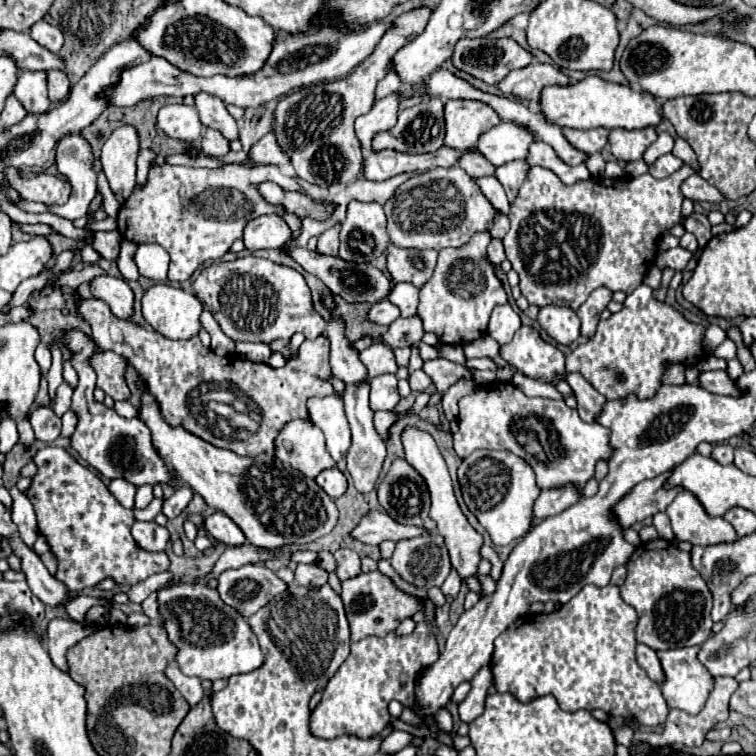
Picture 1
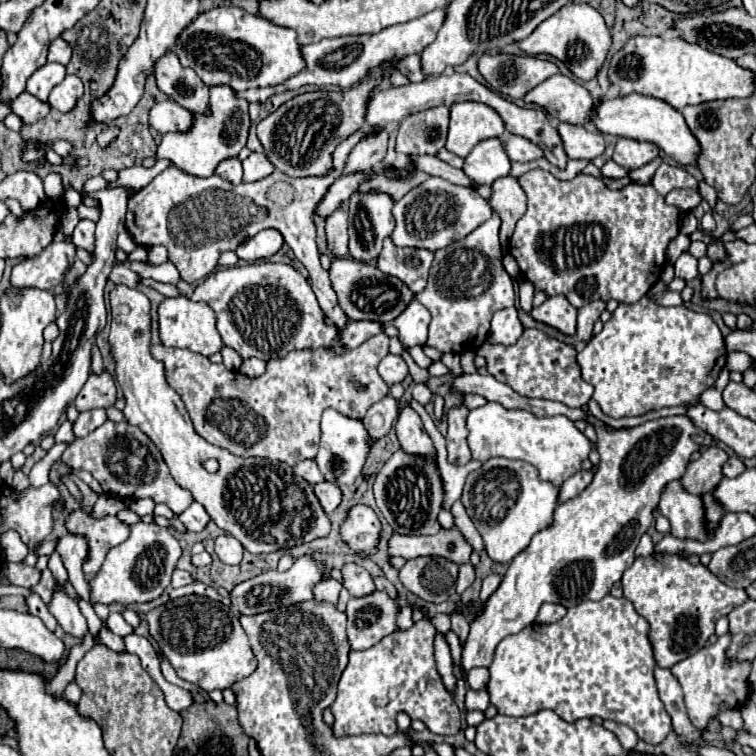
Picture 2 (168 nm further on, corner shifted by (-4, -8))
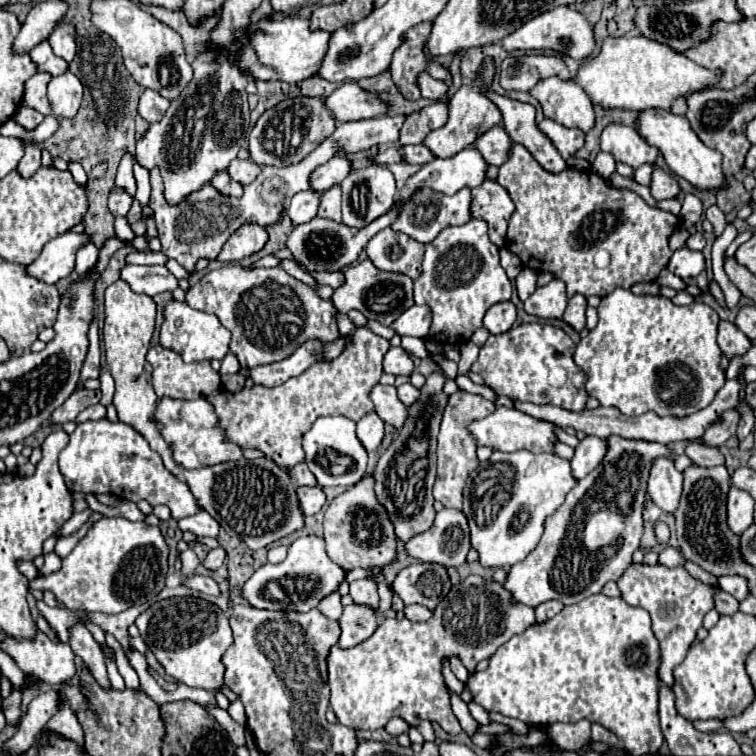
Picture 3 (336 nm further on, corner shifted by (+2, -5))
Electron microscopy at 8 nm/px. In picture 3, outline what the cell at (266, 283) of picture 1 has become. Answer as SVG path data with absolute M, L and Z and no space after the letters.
M223 265L219 269L207 271L199 279L199 283L187 291L185 303L193 309L213 313L219 317L219 321L231 331L231 343L229 343L231 353L235 353L239 363L243 367L249 367L249 369L257 367L257 365L265 365L265 363L275 363L275 361L289 357L307 339L333 341L339 335L333 303L323 301L309 285L297 281L281 267L249 269L243 265Z

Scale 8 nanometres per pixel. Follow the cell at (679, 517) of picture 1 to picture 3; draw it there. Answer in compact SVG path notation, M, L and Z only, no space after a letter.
M655 461L649 477L647 495L667 515L675 515L683 493L683 473L679 473L673 461Z

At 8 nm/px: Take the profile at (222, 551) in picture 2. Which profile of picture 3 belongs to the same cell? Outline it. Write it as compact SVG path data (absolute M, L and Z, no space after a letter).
M219 545L219 547L215 547L215 549L211 549L209 553L207 553L207 557L205 557L205 567L207 569L217 569L217 567L221 567L223 565L223 561L225 561L225 557L227 557L227 551Z

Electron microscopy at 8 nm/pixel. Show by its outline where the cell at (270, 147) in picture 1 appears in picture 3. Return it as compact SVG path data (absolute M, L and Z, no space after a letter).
M235 159L231 161L227 171L235 181L239 181L241 185L247 185L261 173L261 167L251 159Z

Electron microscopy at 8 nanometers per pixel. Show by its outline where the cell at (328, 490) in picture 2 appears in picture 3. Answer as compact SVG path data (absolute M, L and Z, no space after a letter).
M319 485L315 487L299 487L299 503L305 515L315 515L325 505L325 493Z

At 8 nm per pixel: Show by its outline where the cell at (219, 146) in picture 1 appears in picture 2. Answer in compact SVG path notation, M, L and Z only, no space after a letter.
M231 158L231 160L223 160L217 170L215 170L217 176L229 180L231 184L241 184L241 162L237 158Z

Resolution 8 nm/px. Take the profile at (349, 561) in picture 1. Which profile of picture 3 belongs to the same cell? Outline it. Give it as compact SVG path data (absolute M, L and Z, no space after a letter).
M371 579L353 581L349 585L349 595L353 597L355 603L359 603L359 605L371 605L373 609L377 609L379 595L377 595L377 585Z

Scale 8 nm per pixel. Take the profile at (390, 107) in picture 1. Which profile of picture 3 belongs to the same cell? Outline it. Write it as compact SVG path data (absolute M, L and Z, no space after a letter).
M333 157L331 161L327 161L319 169L315 169L315 173L311 175L311 187L317 191L327 191L327 189L339 185L351 171L353 171L351 159Z

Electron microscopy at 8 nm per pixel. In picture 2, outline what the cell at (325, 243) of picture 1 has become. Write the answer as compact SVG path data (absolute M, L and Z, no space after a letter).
M343 202L331 216L325 218L325 232L327 232L327 242L329 248L339 254L345 256L347 250L347 204Z

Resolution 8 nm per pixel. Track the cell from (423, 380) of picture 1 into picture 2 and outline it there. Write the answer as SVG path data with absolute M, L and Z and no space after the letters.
M415 384L413 386L413 400L417 400L421 406L425 406L431 398L433 398L433 394L425 384Z

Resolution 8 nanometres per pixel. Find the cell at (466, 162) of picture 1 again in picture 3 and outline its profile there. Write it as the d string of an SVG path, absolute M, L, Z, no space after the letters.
M425 145L401 147L401 155L403 155L405 161L411 163L411 165L425 165L425 163L431 163L431 161L435 159L435 155L431 153L431 149L425 147Z

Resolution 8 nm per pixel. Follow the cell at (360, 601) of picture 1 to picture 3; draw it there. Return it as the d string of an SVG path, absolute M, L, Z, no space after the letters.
M353 603L353 605L343 607L339 625L341 625L339 647L349 649L349 647L359 645L361 641L365 641L367 637L375 633L375 629L379 627L379 615L375 609L367 605Z

